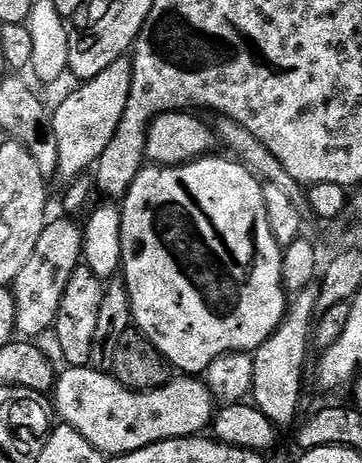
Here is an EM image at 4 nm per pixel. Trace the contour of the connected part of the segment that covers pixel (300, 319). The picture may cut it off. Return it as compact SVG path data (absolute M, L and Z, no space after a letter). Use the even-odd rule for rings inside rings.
M305 290L291 301L290 309L277 332L254 353L253 386L250 396L255 407L259 408L262 414L266 414L266 418L270 418L274 425L297 423L300 395L304 392L304 371L308 368L308 347L313 347L314 325L317 320L317 293Z

